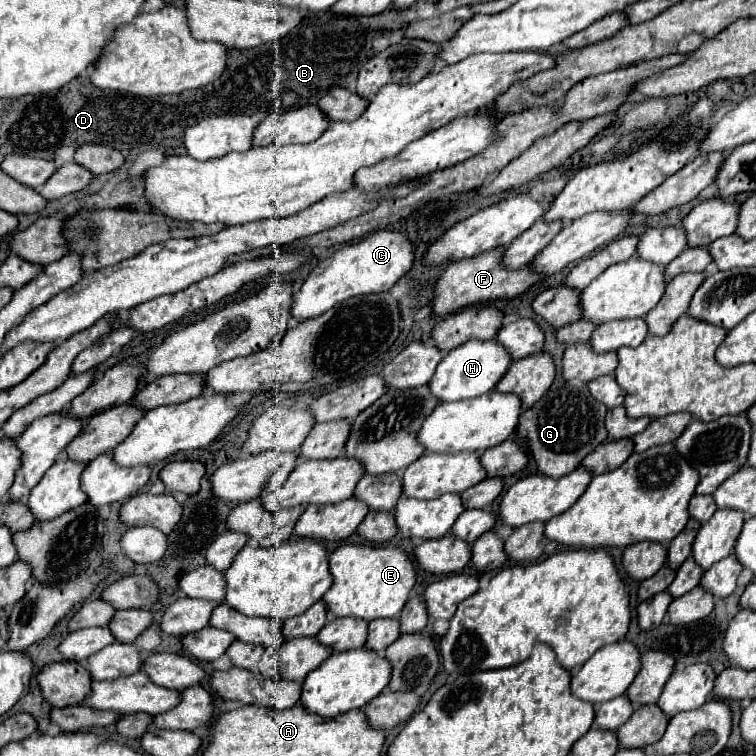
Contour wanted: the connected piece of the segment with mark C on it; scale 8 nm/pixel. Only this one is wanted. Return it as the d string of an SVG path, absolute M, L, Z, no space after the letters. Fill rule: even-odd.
M376 230L370 232L366 238L344 244L332 256L318 262L318 266L310 272L302 288L294 294L292 304L292 320L302 322L306 318L316 318L330 310L332 306L340 304L358 294L372 294L372 292L386 292L390 290L414 264L414 244L396 230Z

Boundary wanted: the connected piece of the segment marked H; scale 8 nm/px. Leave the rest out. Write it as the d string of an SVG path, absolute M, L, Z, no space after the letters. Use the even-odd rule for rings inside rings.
M468 340L462 346L450 350L436 368L436 374L430 380L430 390L440 402L456 402L466 398L482 396L500 382L508 370L512 358L504 346L498 346L494 340Z

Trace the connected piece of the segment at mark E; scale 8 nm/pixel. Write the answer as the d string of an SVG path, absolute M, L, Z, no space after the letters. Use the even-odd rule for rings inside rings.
M342 544L330 554L330 572L334 584L324 594L328 612L332 616L354 616L362 620L394 618L400 614L408 600L412 586L416 584L416 568L410 556L398 546L366 546L366 544Z

